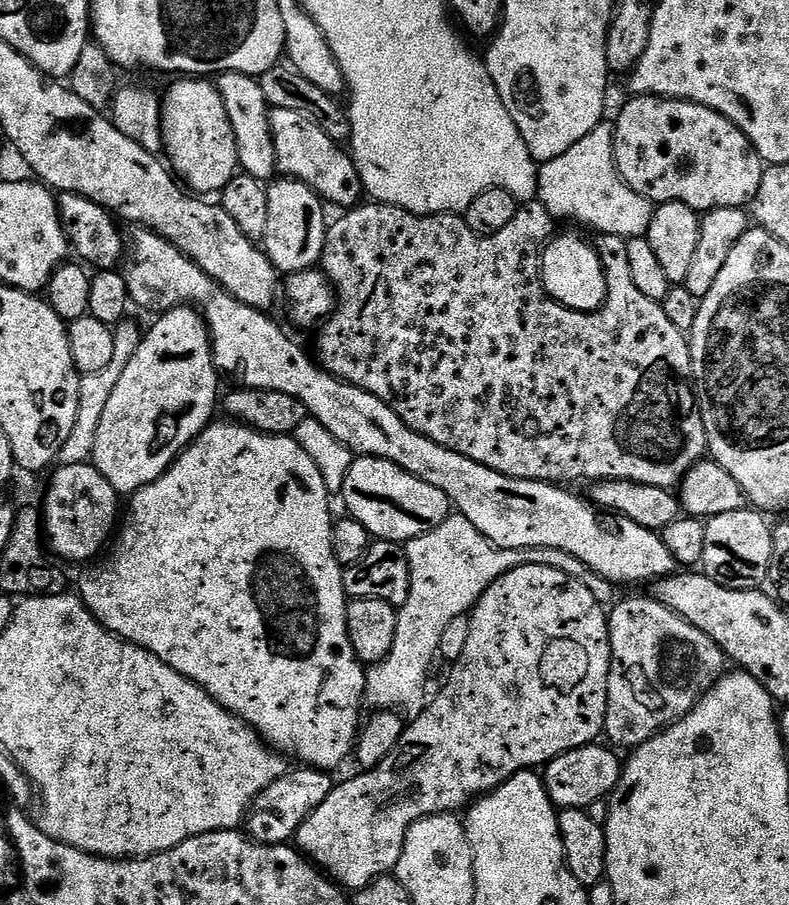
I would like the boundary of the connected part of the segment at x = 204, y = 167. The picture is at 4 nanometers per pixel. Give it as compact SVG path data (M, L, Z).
M204 78L177 80L180 81L162 96L163 151L168 152L167 163L193 193L223 193L224 187L237 175L238 163L234 130L223 105L222 94L215 83Z

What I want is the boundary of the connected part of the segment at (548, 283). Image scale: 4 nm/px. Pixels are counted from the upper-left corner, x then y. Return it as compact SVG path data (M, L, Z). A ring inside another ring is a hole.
M564 232L552 237L544 247L544 257L540 263L540 273L544 279L544 288L554 300L570 310L579 312L597 312L604 304L608 293L608 279L595 247L588 244L576 232Z

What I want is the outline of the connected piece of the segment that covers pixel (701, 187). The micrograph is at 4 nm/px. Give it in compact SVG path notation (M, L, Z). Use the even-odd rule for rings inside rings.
M633 95L632 101L625 106L620 112L620 117L614 120L616 129L616 145L614 146L614 154L616 155L616 165L620 171L620 177L626 181L629 188L633 188L638 194L642 194L646 199L652 201L653 205L665 204L666 202L682 202L686 206L693 208L695 212L706 213L713 212L715 208L744 208L751 205L758 194L758 186L762 186L762 178L764 177L765 162L758 154L758 150L754 150L754 146L750 142L750 138L746 138L746 134L742 134L742 130L738 130L738 126L734 122L730 122L722 114L718 114L714 110L710 110L701 104L695 104L689 100L671 100L665 96L638 96Z

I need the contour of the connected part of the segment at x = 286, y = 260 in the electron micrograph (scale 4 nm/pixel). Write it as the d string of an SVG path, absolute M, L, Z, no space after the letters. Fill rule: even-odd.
M276 178L267 185L267 189L270 207L266 214L266 234L262 247L270 262L281 274L316 268L324 259L324 247L330 227L329 217L324 217L325 201L301 180Z

